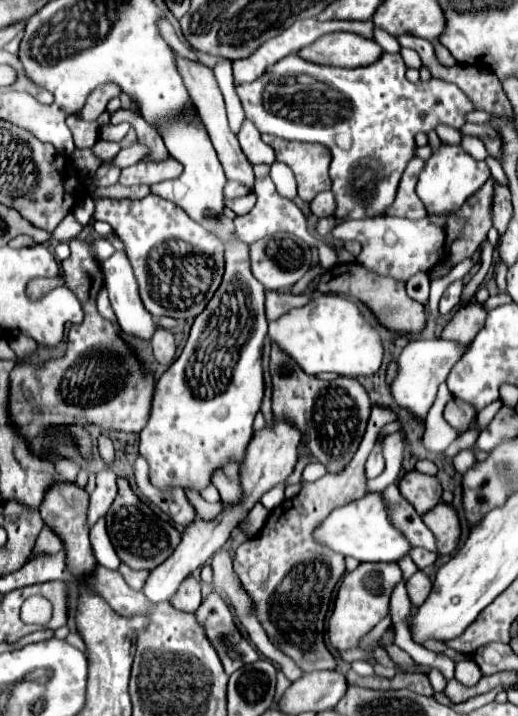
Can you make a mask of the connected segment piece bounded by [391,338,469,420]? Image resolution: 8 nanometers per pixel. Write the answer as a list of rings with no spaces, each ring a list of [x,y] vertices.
[[[413,340],[409,342],[399,360],[397,360],[397,374],[391,382],[391,392],[395,396],[395,400],[399,402],[399,406],[407,408],[411,414],[415,414],[419,420],[423,420],[431,408],[431,404],[435,402],[435,394],[441,382],[445,382],[447,374],[451,372],[451,368],[461,360],[461,356],[469,350],[469,344],[459,344],[459,342],[447,342],[447,340]]]

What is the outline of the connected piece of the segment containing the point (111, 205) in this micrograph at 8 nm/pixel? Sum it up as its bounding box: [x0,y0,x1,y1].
[93,194,223,320]

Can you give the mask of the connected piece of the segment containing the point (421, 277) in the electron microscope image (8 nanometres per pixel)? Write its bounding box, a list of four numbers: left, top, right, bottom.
[409,272,431,304]

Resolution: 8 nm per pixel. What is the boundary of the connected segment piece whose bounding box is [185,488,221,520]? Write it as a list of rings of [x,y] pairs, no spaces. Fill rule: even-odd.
[[[185,488],[185,494],[187,494],[187,498],[189,498],[189,502],[191,502],[191,506],[195,508],[195,512],[201,516],[201,518],[211,518],[211,516],[215,516],[215,514],[219,514],[219,504],[211,504],[211,502],[207,502],[207,500],[203,500],[201,498],[201,494],[197,492],[197,490],[193,490],[193,488]]]

